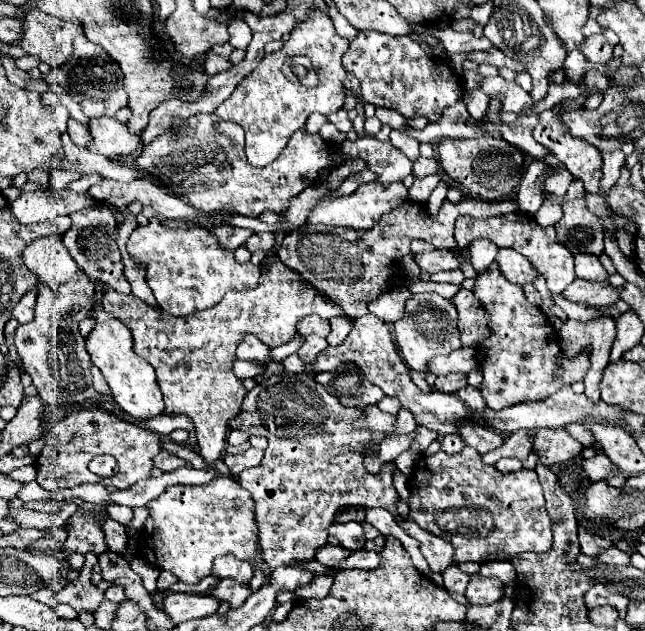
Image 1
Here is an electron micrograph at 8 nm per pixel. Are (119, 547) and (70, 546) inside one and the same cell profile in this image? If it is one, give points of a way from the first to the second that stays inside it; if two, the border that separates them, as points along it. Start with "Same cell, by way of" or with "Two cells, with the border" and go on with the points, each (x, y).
Two cells, with the border (107, 514), (104, 515), (103, 519), (99, 520), (98, 525), (103, 529), (103, 534), (105, 535), (105, 540), (108, 544), (109, 550)

